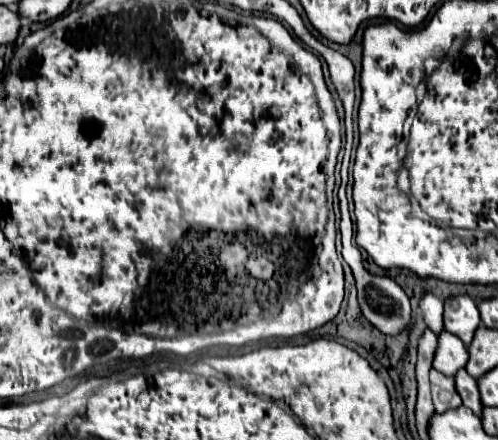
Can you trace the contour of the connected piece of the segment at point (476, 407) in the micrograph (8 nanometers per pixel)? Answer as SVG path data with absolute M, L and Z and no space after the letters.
M457 371L455 375L455 389L463 399L463 405L469 407L475 415L481 415L481 401L479 401L479 389L477 389L477 381L465 371Z

